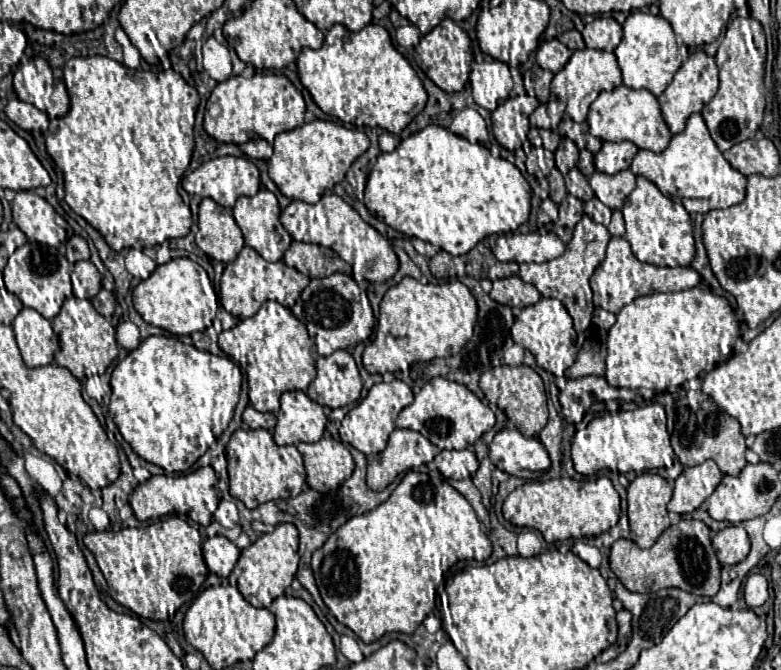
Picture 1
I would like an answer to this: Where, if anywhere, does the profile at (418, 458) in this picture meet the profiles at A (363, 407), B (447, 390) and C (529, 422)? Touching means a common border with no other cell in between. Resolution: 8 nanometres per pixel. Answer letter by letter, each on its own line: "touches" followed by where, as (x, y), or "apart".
A: touches (385, 447)
B: touches (420, 434)
C: apart

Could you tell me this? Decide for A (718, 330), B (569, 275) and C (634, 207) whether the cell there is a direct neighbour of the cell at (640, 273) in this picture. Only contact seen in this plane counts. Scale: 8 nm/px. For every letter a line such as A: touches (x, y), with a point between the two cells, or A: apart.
A: touches (656, 292)
B: touches (593, 273)
C: touches (650, 262)

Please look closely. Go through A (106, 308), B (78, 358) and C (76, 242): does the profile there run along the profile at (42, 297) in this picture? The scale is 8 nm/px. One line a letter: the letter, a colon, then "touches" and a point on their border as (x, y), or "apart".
A: apart
B: touches (61, 307)
C: touches (66, 258)

